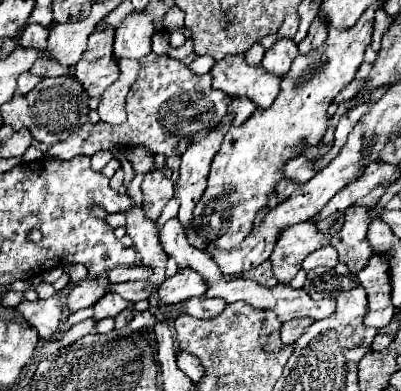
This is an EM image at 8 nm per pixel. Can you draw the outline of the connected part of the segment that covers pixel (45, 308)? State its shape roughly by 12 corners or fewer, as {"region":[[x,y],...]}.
{"region":[[62,295],[16,309],[44,341],[56,339],[62,317]]}

